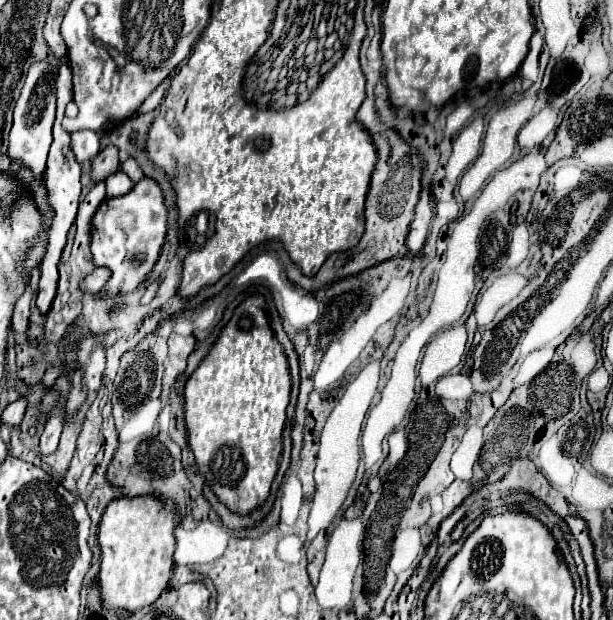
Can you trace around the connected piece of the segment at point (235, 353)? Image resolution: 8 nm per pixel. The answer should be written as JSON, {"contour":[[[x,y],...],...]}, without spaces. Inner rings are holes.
{"contour":[[[250,296],[234,310],[216,344],[208,350],[200,366],[188,378],[184,400],[188,444],[208,486],[232,512],[252,512],[270,496],[270,484],[276,476],[282,452],[286,406],[290,402],[290,372],[286,354],[268,324],[262,296]]]}

